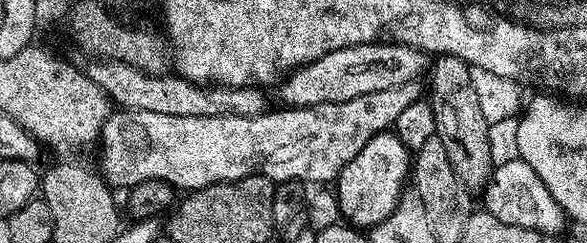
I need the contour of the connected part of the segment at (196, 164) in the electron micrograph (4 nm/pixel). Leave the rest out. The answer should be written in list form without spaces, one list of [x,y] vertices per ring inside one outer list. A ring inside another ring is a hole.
[[[418,79],[389,90],[377,90],[368,96],[358,96],[340,104],[323,104],[309,108],[290,107],[285,112],[264,111],[260,120],[193,120],[190,116],[153,114],[152,112],[120,111],[120,116],[108,117],[103,124],[103,165],[107,182],[116,189],[130,190],[146,180],[163,180],[176,190],[198,190],[210,184],[225,184],[246,176],[268,176],[276,182],[295,180],[326,185],[338,177],[339,171],[366,146],[378,132],[388,131],[401,118],[405,106],[413,106],[424,95]]]

